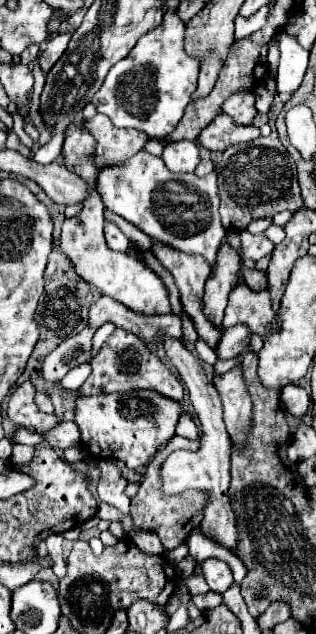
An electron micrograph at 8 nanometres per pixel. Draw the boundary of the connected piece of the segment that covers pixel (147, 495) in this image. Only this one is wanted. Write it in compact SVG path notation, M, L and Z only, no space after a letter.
M173 436L167 442L167 446L159 448L157 454L147 464L145 472L143 472L143 480L139 484L139 492L137 492L135 498L131 498L131 510L129 510L129 516L133 518L135 528L139 528L139 530L153 530L159 536L165 552L169 552L175 546L179 546L181 542L185 542L191 536L191 532L201 524L203 508L205 508L205 500L207 500L203 494L193 494L193 498L163 498L163 494L157 490L157 462L161 462L161 458L165 458L169 452L179 450L179 448L197 450L199 442L189 442L189 440L181 438L181 436Z

